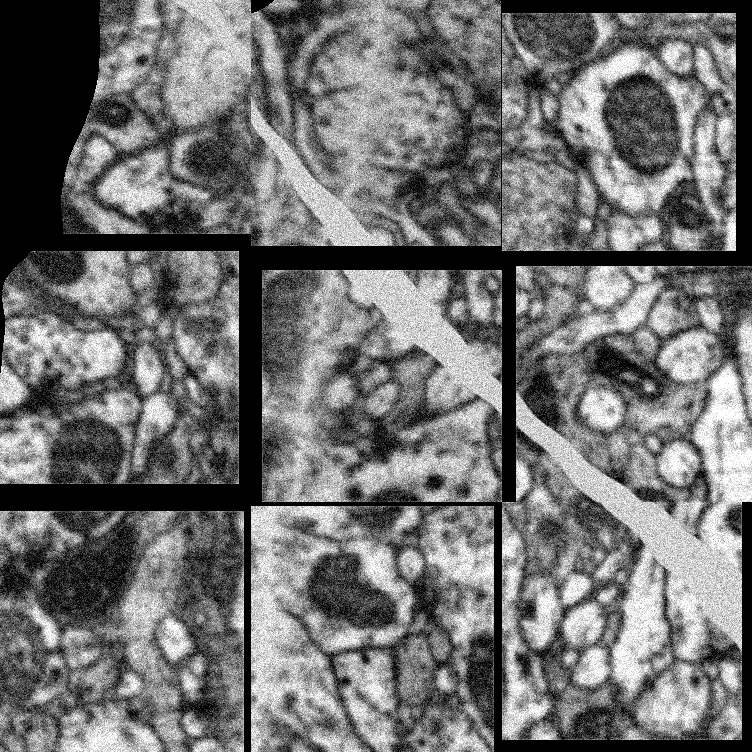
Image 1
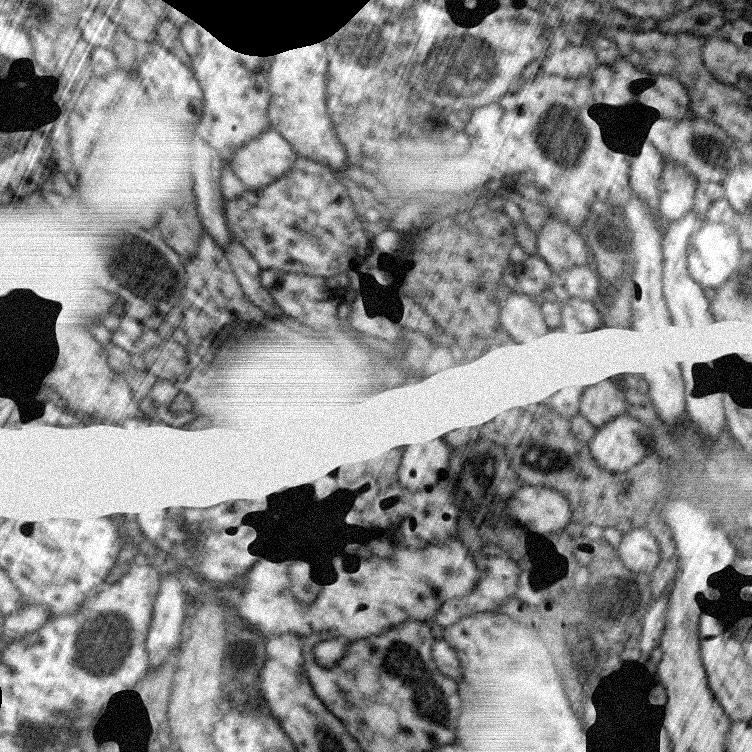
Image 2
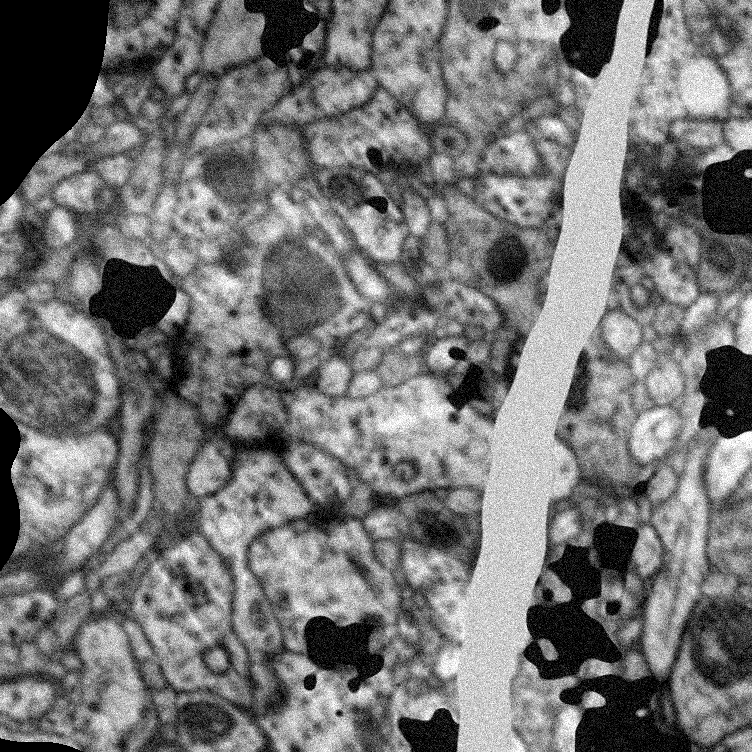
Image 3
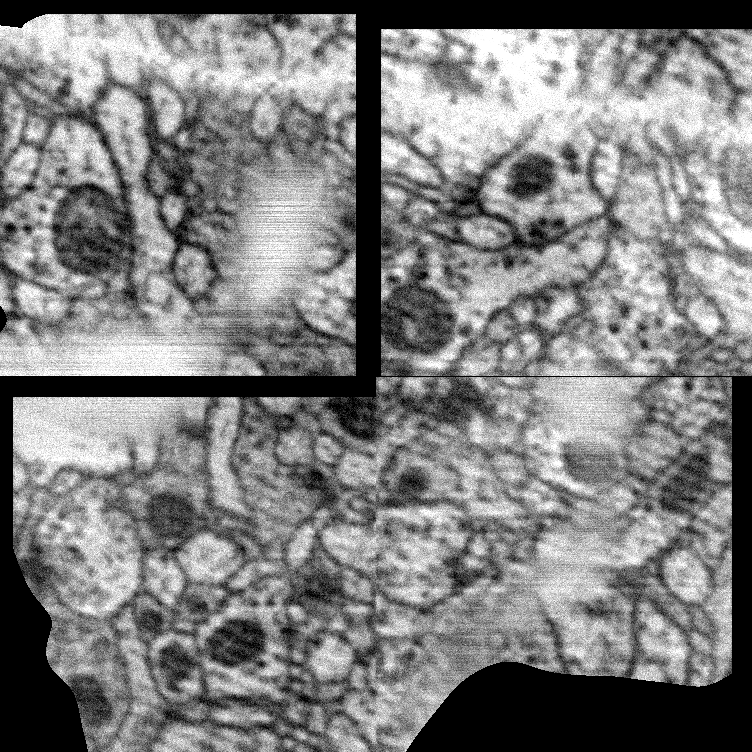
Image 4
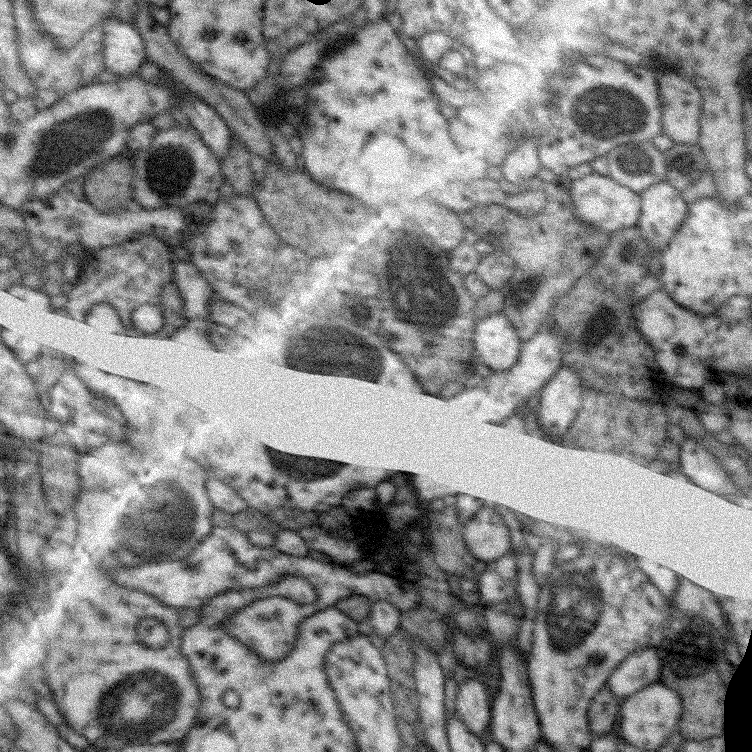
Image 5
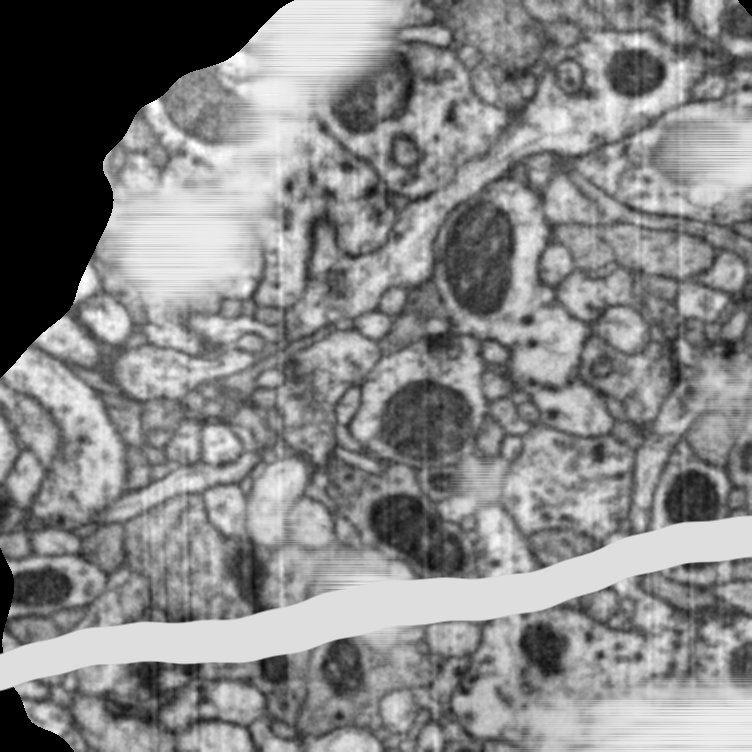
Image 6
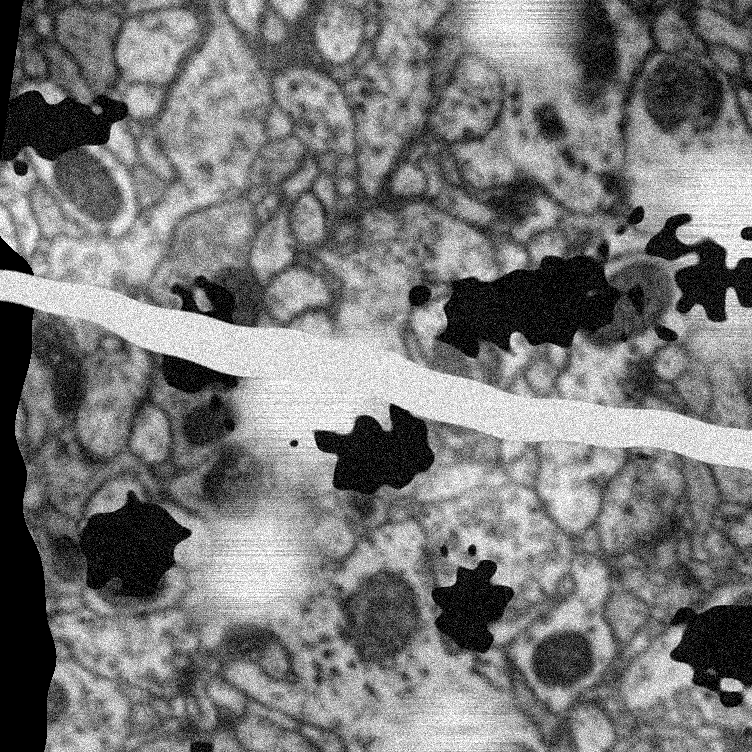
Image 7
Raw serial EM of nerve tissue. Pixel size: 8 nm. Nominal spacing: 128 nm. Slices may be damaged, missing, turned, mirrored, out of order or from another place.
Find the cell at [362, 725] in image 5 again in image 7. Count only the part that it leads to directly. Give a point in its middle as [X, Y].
[469, 103]

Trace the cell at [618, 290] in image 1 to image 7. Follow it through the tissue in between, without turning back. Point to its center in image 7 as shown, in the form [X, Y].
[334, 537]

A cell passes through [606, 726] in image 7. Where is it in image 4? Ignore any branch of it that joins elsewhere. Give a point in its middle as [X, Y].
[687, 577]

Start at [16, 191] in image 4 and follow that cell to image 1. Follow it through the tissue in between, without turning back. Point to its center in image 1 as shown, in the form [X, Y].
[676, 707]

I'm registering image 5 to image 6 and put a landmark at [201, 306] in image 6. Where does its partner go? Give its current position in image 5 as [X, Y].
[404, 661]

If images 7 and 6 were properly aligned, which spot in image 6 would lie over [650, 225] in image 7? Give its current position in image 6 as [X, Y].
[437, 188]

